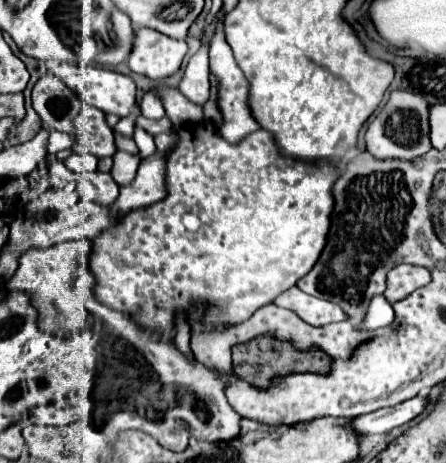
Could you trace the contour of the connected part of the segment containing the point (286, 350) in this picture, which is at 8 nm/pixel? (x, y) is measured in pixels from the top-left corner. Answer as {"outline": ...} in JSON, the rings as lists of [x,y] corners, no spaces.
{"outline":[[[262,334],[248,342],[236,344],[232,348],[232,372],[238,374],[238,378],[246,380],[248,384],[266,390],[272,386],[272,380],[278,376],[288,374],[300,374],[300,372],[312,372],[312,374],[330,374],[332,358],[326,356],[320,348],[310,350],[298,350],[290,342],[276,342],[274,336]]]}

